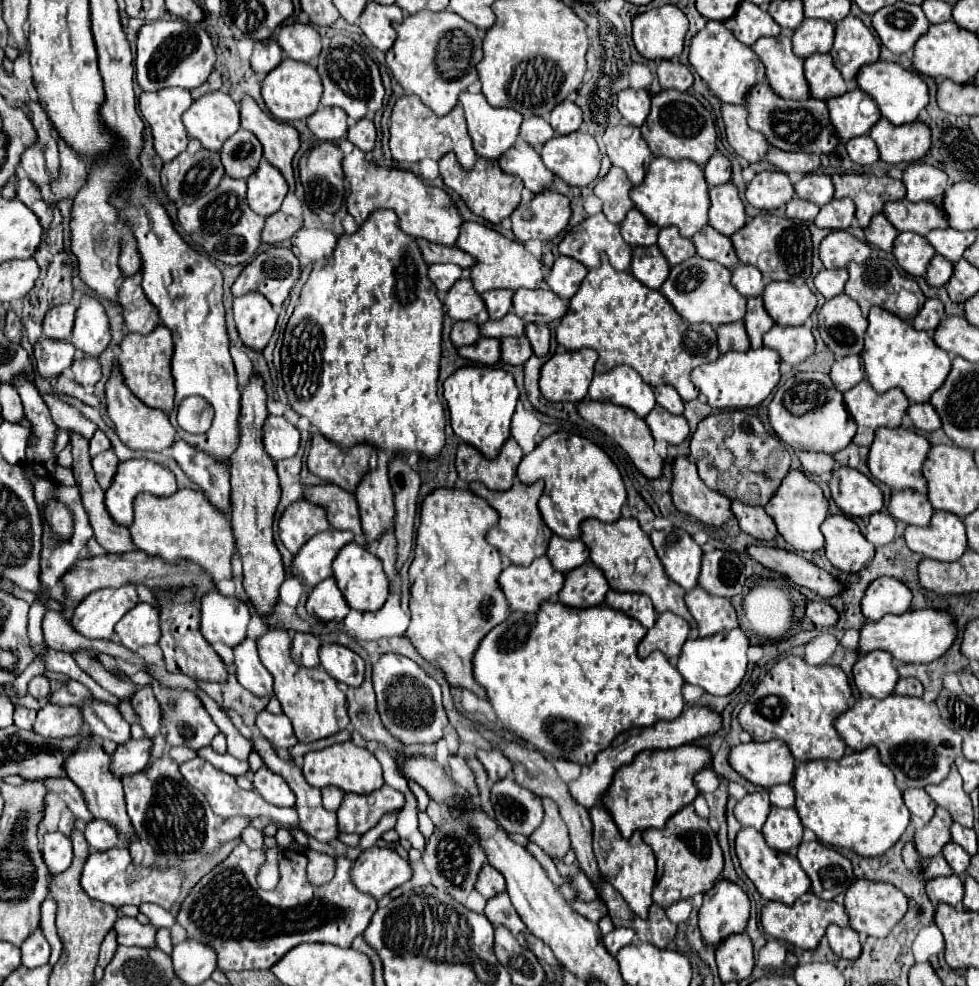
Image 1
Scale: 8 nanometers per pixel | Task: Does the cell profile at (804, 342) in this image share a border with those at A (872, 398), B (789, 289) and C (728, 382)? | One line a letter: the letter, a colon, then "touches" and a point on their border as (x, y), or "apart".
A: apart
B: touches (786, 325)
C: touches (773, 349)

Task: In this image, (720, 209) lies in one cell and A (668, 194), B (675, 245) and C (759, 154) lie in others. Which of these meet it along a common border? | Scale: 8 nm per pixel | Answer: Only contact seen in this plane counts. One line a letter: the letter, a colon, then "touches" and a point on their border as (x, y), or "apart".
A: touches (709, 206)
B: apart
C: apart

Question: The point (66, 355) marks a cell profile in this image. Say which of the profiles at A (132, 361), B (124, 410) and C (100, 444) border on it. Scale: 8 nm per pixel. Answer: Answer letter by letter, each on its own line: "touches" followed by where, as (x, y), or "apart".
A: apart
B: apart
C: apart

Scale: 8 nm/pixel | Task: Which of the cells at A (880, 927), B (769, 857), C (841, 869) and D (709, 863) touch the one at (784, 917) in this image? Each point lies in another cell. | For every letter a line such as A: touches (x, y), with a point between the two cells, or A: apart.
A: touches (846, 914)
B: touches (787, 904)
C: touches (819, 896)
D: apart

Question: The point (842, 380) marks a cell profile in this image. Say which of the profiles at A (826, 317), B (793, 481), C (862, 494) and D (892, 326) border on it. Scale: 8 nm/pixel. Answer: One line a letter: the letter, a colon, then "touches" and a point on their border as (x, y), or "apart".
A: touches (848, 355)
B: apart
C: apart
D: touches (863, 366)

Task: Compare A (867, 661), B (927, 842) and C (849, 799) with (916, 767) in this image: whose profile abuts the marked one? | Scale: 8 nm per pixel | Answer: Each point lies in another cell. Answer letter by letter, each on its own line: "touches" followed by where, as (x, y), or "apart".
A: touches (876, 697)
B: apart
C: touches (883, 763)

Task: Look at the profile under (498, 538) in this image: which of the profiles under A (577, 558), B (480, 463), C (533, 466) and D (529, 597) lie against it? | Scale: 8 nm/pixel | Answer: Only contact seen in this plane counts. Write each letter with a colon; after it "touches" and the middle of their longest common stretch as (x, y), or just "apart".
A: touches (547, 544)
B: touches (491, 488)
C: touches (539, 500)
D: touches (530, 563)

